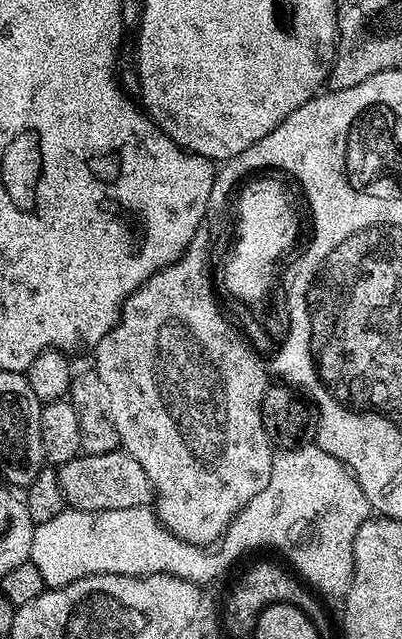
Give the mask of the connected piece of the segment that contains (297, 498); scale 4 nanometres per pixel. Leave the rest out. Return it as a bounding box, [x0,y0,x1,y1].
[32,444,370,598]

